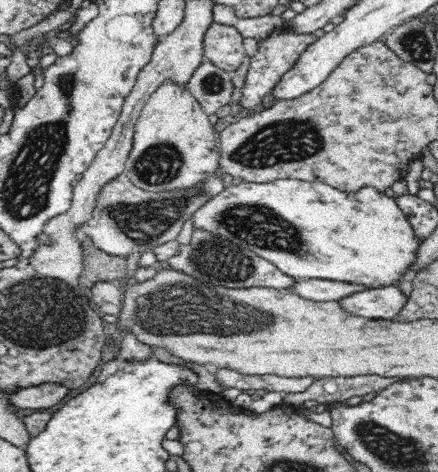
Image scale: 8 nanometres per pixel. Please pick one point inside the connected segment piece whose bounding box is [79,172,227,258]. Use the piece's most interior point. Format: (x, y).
(126, 219)

